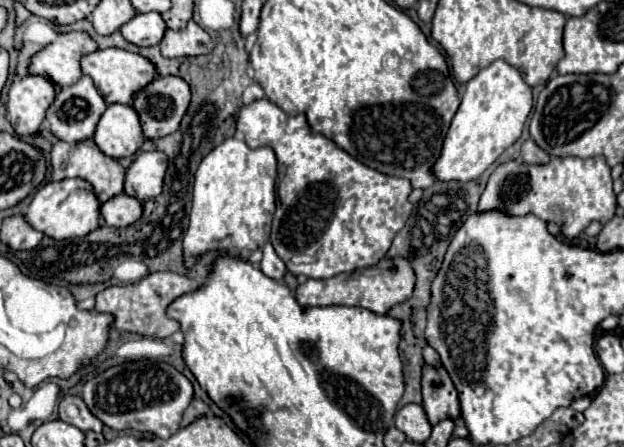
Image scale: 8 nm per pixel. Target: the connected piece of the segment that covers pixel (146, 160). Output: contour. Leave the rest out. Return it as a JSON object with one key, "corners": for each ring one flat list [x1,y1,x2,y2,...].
{"corners":[[154,150,138,154,138,158,126,172,126,194,142,202,148,198,156,198,156,194,160,194,162,190,166,168,168,158,164,152]]}

